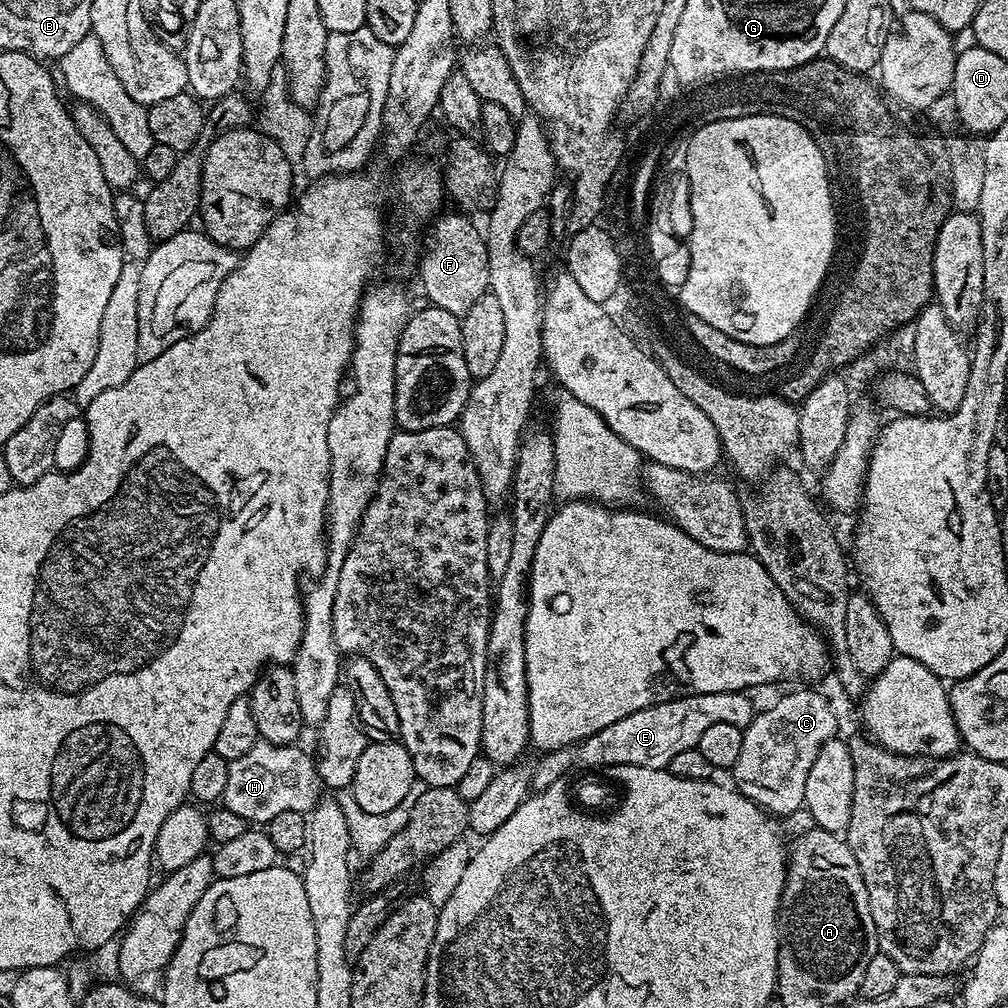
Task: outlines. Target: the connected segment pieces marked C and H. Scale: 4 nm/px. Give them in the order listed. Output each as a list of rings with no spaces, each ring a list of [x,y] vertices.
[[[804,686],[801,692],[788,692],[781,700],[774,701],[765,712],[757,711],[753,715],[748,727],[743,729],[744,737],[738,762],[734,762],[730,770],[730,776],[736,779],[736,791],[753,800],[759,808],[773,817],[788,816],[791,812],[804,808],[806,778],[810,774],[810,766],[814,766],[818,750],[822,750],[824,743],[837,735],[836,712],[832,709],[831,702],[822,693],[811,692],[808,688],[811,687]]]
[[[257,739],[249,753],[242,754],[240,758],[229,761],[226,788],[223,790],[221,803],[223,807],[242,817],[250,824],[260,822],[267,824],[275,815],[282,814],[283,811],[293,811],[294,813],[307,814],[311,812],[313,806],[318,802],[316,788],[318,789],[318,777],[316,765],[313,757],[300,748],[301,745],[281,745],[268,743],[265,740]]]

